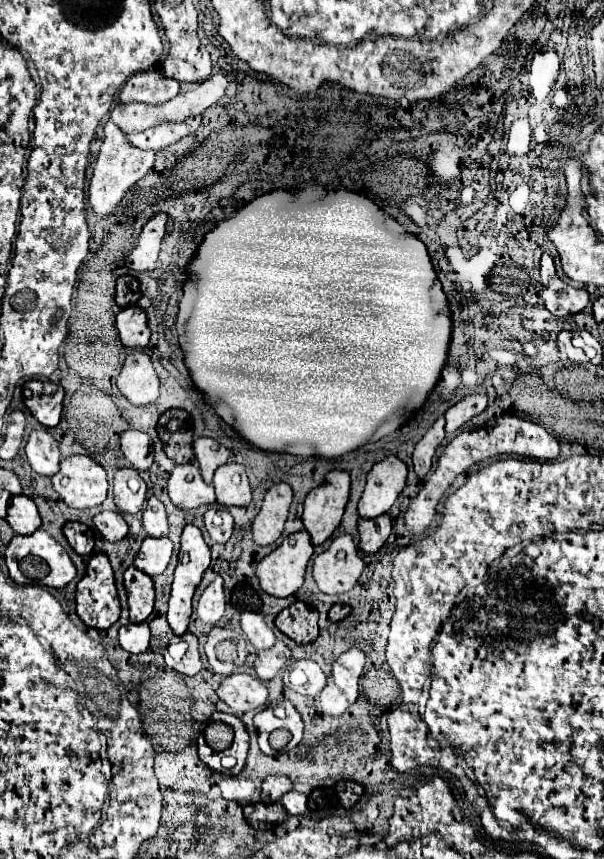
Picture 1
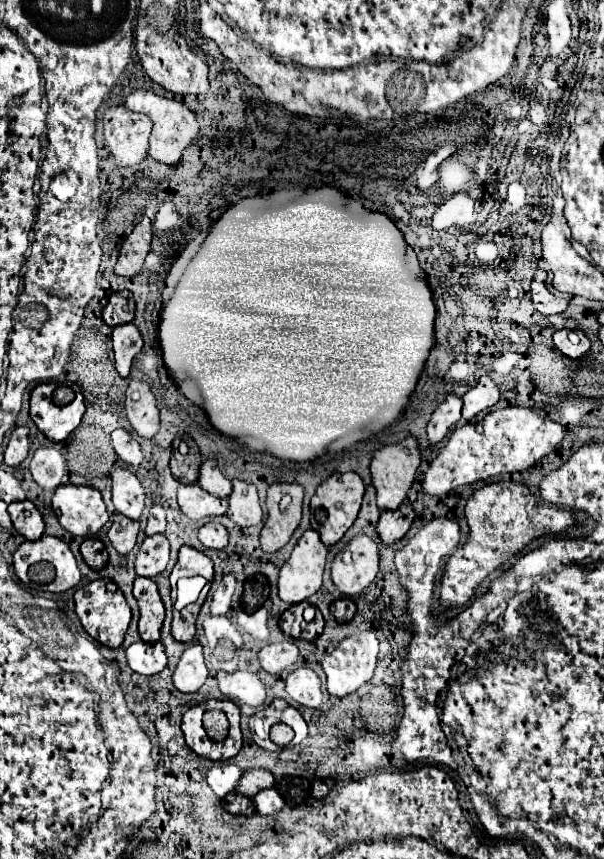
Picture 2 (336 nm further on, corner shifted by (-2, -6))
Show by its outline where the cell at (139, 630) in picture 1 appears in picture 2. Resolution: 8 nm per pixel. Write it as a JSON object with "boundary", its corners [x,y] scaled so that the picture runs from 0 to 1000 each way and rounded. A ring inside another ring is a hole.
{"boundary":[[[227,746],[210,753],[210,772],[224,783],[233,786],[257,786],[273,779],[276,763],[267,746],[260,749],[240,749]]]}

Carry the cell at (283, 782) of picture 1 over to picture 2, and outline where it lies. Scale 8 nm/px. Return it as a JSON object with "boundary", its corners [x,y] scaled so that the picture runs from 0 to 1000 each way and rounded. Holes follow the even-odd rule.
{"boundary":[[[412,895],[399,905],[399,909],[392,914],[392,923],[406,925],[406,928],[422,928],[422,923],[429,923],[442,916],[455,916],[452,900],[445,900],[442,895]]]}

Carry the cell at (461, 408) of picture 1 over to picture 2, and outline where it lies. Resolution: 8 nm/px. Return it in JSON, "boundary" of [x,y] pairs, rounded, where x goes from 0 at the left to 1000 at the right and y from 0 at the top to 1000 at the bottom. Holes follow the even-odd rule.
{"boundary":[[[796,439],[793,446],[767,460],[767,488],[780,490],[800,478],[810,478],[826,467],[826,453],[810,439]]]}

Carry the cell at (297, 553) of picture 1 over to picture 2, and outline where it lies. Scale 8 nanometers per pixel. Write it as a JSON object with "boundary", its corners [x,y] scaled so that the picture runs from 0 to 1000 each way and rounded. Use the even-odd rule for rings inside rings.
{"boundary":[[[518,616],[505,618],[462,665],[462,695],[478,704],[515,695],[531,683],[538,648],[541,637],[531,632],[528,620]]]}

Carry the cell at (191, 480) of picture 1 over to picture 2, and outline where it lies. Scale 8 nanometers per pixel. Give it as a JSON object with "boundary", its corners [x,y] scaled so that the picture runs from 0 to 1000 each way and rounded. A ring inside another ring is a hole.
{"boundary":[[[326,562],[323,565],[300,565],[293,572],[293,583],[300,595],[313,604],[339,604],[339,602],[363,602],[376,597],[376,581],[359,581],[349,574],[336,572]]]}

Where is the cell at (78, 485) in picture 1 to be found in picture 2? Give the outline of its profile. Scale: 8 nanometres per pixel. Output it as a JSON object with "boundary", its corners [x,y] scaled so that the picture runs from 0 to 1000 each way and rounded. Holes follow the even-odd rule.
{"boundary":[[[98,565],[88,574],[88,593],[98,609],[131,625],[157,623],[180,604],[167,574],[144,565]]]}

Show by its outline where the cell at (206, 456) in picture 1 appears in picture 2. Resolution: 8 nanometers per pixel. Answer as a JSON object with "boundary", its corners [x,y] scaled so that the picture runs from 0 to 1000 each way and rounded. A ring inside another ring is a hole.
{"boundary":[[[353,532],[336,537],[329,565],[356,579],[379,579],[379,574],[382,574],[382,560],[363,548],[359,534],[353,534]]]}

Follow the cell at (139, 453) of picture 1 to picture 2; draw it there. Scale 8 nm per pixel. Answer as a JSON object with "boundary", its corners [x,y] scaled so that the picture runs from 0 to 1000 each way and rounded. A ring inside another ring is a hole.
{"boundary":[[[190,499],[187,502],[187,518],[190,518],[190,527],[197,530],[200,537],[207,537],[210,541],[233,541],[237,537],[237,525],[230,520],[230,516],[214,506],[214,502],[207,499]]]}

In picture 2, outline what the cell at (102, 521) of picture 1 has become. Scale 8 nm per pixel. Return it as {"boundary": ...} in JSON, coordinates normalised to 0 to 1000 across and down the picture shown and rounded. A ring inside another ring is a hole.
{"boundary":[[[194,597],[177,618],[177,625],[180,625],[184,634],[194,639],[194,644],[210,646],[224,637],[227,620],[230,620],[230,607],[210,604],[207,600]]]}

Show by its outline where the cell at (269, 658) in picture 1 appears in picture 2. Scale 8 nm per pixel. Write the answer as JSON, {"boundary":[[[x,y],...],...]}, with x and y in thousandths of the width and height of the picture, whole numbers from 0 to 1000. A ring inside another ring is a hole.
{"boundary":[[[469,746],[469,749],[452,749],[452,751],[439,751],[429,758],[429,769],[432,776],[442,783],[465,783],[469,779],[482,776],[495,765],[495,756],[488,751],[488,746]]]}

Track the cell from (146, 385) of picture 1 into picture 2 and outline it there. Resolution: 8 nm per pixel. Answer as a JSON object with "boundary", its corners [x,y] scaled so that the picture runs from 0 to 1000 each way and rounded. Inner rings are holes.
{"boundary":[[[217,441],[207,458],[207,478],[217,497],[233,509],[253,509],[263,502],[260,467],[243,446]]]}

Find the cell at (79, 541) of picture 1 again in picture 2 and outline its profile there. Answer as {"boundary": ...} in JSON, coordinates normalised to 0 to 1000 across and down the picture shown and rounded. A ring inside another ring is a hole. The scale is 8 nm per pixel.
{"boundary":[[[154,625],[141,627],[134,632],[134,646],[137,646],[141,655],[157,665],[164,665],[177,658],[177,641],[174,641],[174,634],[164,627],[154,627]]]}

